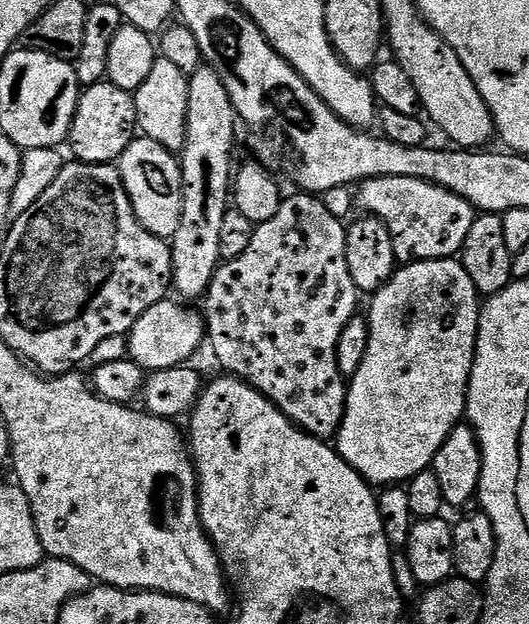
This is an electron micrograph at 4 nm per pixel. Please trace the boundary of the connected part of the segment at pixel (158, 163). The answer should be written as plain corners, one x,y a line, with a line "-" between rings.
136,138
116,161
118,173
134,207
136,218
153,236
172,238
182,213
182,166
179,157
160,142

